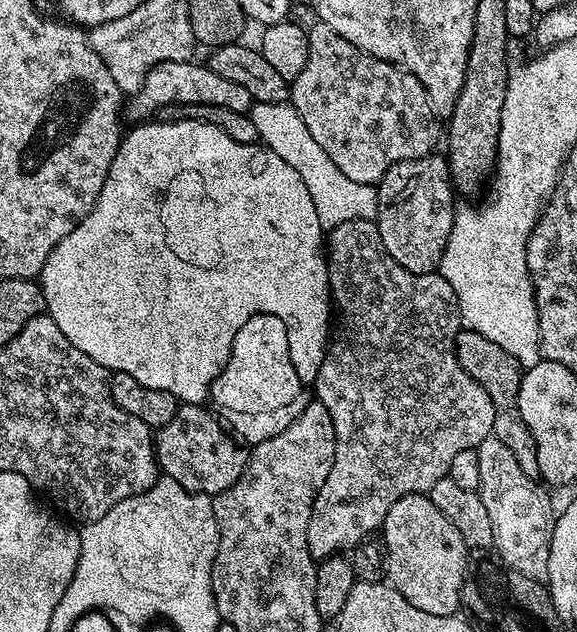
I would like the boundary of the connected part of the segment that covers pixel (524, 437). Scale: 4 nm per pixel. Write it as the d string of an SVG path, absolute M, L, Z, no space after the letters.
M468 329L458 330L453 348L459 365L472 379L479 381L479 385L483 385L483 389L487 389L487 397L491 397L491 405L495 405L493 434L499 441L503 441L503 445L507 445L507 449L511 449L511 453L515 453L515 461L519 461L523 473L527 473L530 477L536 476L535 441L517 408L517 394L523 374L523 368L519 365L519 361L515 361L515 357L511 357L511 353L507 353L507 349L495 345L495 341L487 341L487 337L483 337L483 333L475 333Z

